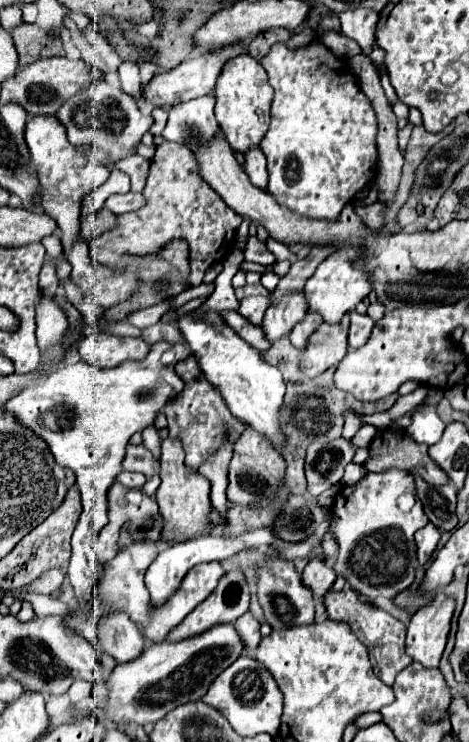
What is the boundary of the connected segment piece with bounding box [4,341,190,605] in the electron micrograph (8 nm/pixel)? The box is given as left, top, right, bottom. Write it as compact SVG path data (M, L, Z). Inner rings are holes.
M160 341L150 347L146 359L124 361L116 369L96 369L82 359L70 361L50 373L42 383L20 391L4 407L6 411L12 411L22 427L28 427L46 439L56 463L72 469L80 491L86 493L84 513L72 535L72 557L68 565L68 579L80 605L92 601L94 587L102 579L102 565L92 549L92 541L98 537L102 527L108 525L106 493L122 471L124 447L136 431L154 423L156 413L166 405L166 401L180 393L184 383L174 371L174 365L186 359L188 353L190 351L182 343L170 345Z

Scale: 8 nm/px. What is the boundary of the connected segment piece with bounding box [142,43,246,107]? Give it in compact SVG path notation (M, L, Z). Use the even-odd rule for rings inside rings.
M236 43L236 45L230 45L230 47L216 49L212 53L190 57L184 63L180 63L178 67L152 77L144 85L144 89L142 89L142 99L148 101L148 103L152 103L154 107L166 107L166 105L176 105L176 103L182 103L182 101L190 101L194 97L202 97L202 95L206 95L206 93L210 93L214 89L216 77L218 77L222 65L226 63L226 59L232 59L232 57L244 53L244 51L246 49L240 43Z

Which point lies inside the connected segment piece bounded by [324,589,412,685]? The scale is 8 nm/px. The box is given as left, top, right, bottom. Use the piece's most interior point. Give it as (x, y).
(383, 635)

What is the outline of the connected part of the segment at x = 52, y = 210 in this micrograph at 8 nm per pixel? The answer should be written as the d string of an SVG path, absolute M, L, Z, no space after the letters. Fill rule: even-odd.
M54 115L32 117L26 125L26 143L30 147L33 168L36 170L40 181L38 193L42 199L42 207L50 217L56 219L58 227L66 235L68 245L64 251L70 251L70 247L72 247L70 243L74 243L76 237L80 235L82 197L86 193L94 191L96 187L100 187L110 177L110 169L104 165L88 163L84 159L84 155L72 143L68 143L64 125L58 123L58 119Z

